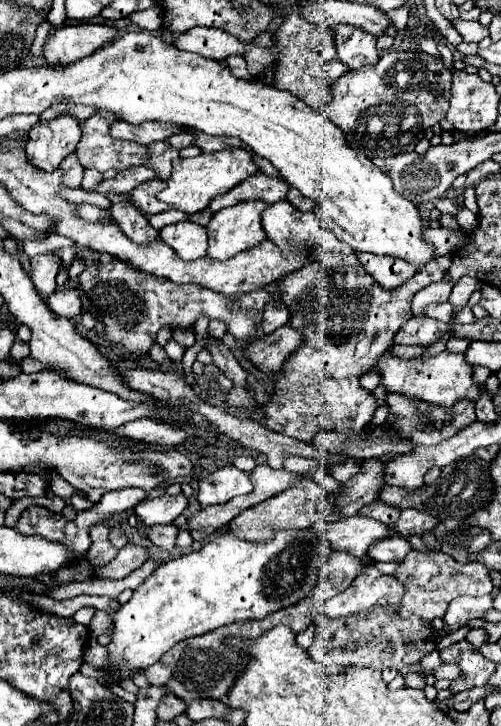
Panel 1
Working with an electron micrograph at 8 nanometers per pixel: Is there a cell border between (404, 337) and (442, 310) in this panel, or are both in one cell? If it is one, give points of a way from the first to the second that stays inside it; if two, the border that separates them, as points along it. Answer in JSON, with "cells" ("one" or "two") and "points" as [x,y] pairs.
{"cells":"two","points":[[425,316],[431,317],[432,319],[437,319],[438,321],[443,321],[445,324],[448,324]]}

